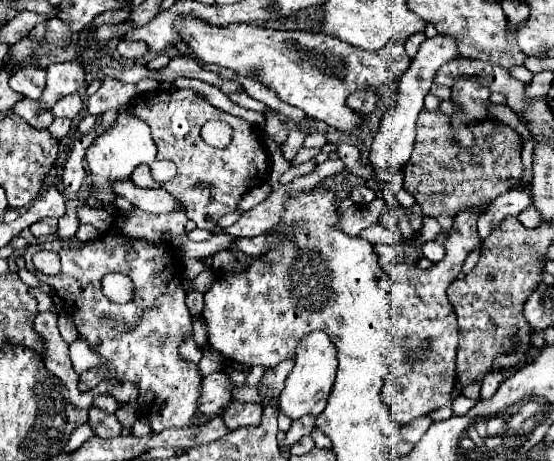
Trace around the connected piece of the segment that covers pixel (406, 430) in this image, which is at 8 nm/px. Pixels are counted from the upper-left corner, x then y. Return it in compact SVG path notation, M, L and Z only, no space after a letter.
M426 415L426 417L418 417L418 419L414 419L414 423L410 423L410 425L402 425L402 427L400 427L400 435L402 435L404 441L418 443L420 437L428 431L430 425L432 425L430 415Z

